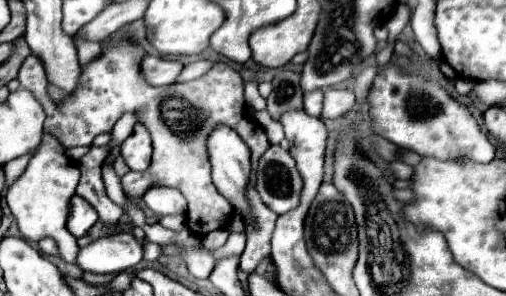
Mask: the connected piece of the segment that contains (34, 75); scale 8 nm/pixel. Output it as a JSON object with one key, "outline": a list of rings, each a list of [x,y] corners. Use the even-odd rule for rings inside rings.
{"outline":[[[119,36],[119,40],[109,42],[99,58],[81,68],[77,88],[59,102],[51,100],[47,92],[47,72],[37,56],[29,54],[25,58],[19,70],[19,82],[25,90],[33,92],[33,96],[45,108],[45,132],[51,132],[65,148],[91,146],[97,134],[111,132],[111,128],[123,114],[133,112],[137,116],[137,122],[145,124],[151,134],[153,160],[145,172],[127,172],[121,178],[123,192],[131,198],[141,198],[153,184],[177,188],[183,192],[187,190],[187,226],[193,234],[207,236],[213,230],[225,228],[225,224],[233,216],[231,204],[221,198],[221,194],[217,194],[211,182],[211,164],[207,158],[206,142],[214,127],[225,124],[241,136],[241,140],[249,146],[254,173],[258,170],[259,156],[265,154],[271,144],[263,126],[247,116],[249,112],[243,98],[243,78],[229,64],[217,62],[205,76],[185,84],[151,86],[143,78],[141,58],[145,58],[145,50],[135,40]],[[197,122],[201,122],[198,128]],[[193,212],[201,218],[193,218]]]}

